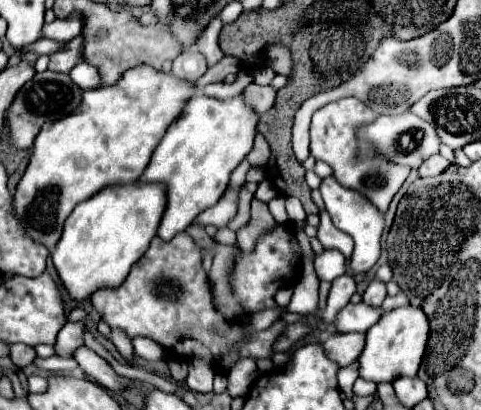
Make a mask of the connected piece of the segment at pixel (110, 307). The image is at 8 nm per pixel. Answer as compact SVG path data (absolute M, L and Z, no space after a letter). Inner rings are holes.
M179 233L171 241L153 237L151 247L131 267L131 273L119 289L103 287L91 295L93 307L109 323L109 327L125 329L131 339L137 335L151 337L171 353L197 357L219 367L227 349L241 341L243 329L225 321L217 311L201 259L203 253L185 233ZM211 329L217 329L217 335L213 335ZM189 339L195 343L187 343Z

